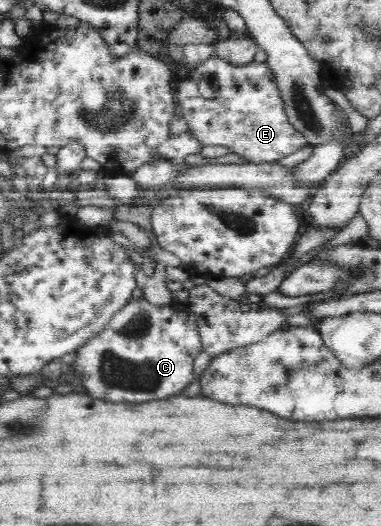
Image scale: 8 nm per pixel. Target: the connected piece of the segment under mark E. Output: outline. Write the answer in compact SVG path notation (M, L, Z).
M216 55L204 59L194 67L186 80L180 82L178 102L180 108L194 112L194 114L184 114L183 117L188 123L189 134L192 134L201 146L226 146L232 150L232 154L244 156L248 162L254 164L276 162L305 146L304 137L293 130L288 119L285 118L283 101L265 62L254 61L244 66L235 66Z

